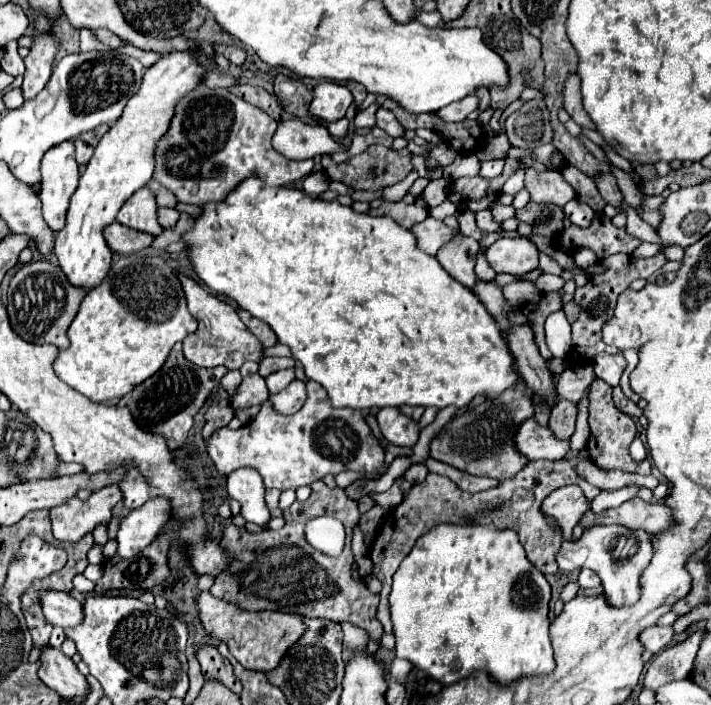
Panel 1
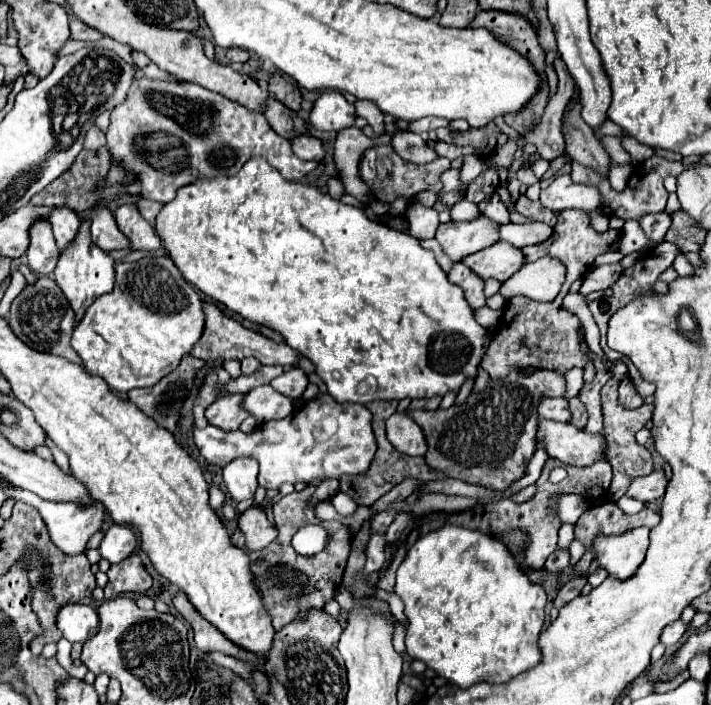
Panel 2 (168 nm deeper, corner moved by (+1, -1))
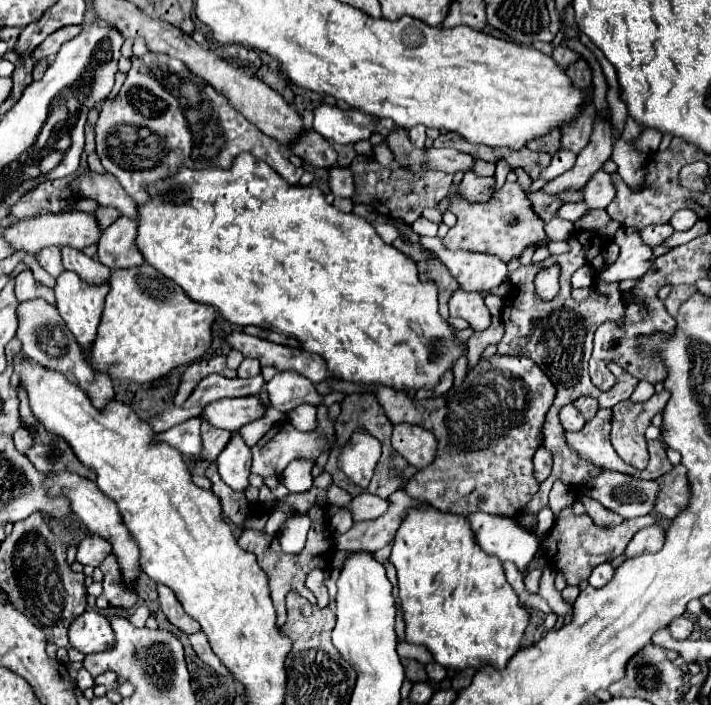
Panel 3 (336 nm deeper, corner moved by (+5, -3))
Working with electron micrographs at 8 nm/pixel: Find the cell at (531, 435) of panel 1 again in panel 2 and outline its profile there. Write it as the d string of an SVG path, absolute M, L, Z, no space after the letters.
M540 420L538 440L546 444L550 458L558 458L564 464L590 466L606 458L606 438L602 430L588 434L584 428L554 420Z

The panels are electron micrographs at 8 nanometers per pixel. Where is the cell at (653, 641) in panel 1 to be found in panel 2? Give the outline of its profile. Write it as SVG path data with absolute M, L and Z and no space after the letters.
M676 620L676 622L668 624L668 626L662 630L662 634L660 634L660 642L666 644L666 646L674 646L674 644L684 636L686 628L688 628L688 626L686 626L682 620Z

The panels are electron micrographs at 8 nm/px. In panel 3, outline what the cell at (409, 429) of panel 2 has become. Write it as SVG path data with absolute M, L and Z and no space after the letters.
M394 424L392 446L416 468L426 468L426 464L434 460L436 452L436 440L432 432L414 424Z

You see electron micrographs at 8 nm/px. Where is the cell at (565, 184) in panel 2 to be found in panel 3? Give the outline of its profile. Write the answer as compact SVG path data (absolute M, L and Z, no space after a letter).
M598 170L584 186L584 202L588 208L606 208L614 198L614 186L610 174Z

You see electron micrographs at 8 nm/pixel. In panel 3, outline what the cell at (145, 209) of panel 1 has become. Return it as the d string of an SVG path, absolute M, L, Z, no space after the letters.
M120 216L112 226L108 226L98 242L98 260L108 268L132 268L144 262L142 252L136 248L138 222Z

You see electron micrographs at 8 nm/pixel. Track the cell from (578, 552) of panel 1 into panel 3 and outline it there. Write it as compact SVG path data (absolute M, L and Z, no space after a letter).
M650 526L646 530L640 530L634 534L634 538L630 540L630 544L624 550L624 558L636 558L640 554L648 554L648 552L658 552L662 548L662 540L664 540L664 528L662 526Z

